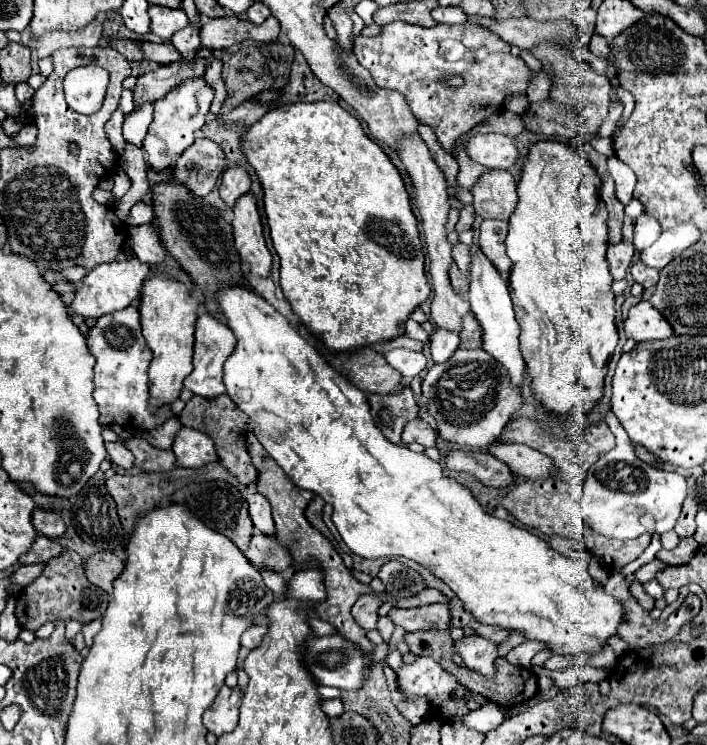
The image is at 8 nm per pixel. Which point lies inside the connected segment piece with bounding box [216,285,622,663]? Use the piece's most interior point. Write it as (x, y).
(389, 502)

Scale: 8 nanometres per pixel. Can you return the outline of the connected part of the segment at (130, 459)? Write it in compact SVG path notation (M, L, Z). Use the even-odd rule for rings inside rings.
M106 443L106 451L110 455L110 461L120 469L132 469L134 467L134 455L126 449L124 443Z

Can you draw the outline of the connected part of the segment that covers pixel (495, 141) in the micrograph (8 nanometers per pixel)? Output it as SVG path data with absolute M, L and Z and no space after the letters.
M474 135L464 143L468 157L488 169L510 169L518 157L514 139L504 135Z

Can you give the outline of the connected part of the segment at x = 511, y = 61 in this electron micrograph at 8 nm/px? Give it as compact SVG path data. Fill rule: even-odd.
M398 21L398 23L386 25L378 37L364 37L364 35L356 37L354 53L360 61L360 65L372 73L378 87L394 89L406 97L416 119L428 123L434 129L434 133L444 149L450 149L452 143L460 135L468 133L474 125L482 123L492 113L500 111L506 95L524 93L526 85L528 85L528 77L530 77L528 65L520 57L514 57L510 53L510 45L506 41L502 41L496 33L488 31L486 27L482 27L478 23L436 25L432 29L426 29L426 27ZM452 75L462 77L464 85L460 85L460 87L446 85L444 79L448 79Z

